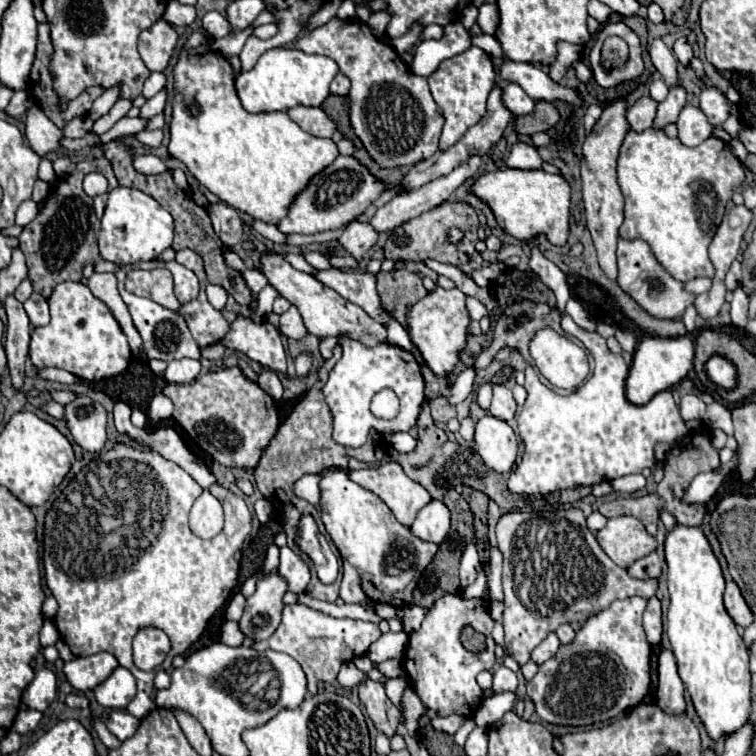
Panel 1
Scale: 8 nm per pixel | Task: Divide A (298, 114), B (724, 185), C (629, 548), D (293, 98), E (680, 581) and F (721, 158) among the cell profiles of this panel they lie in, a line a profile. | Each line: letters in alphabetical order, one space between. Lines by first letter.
A
B F
C
D
E

